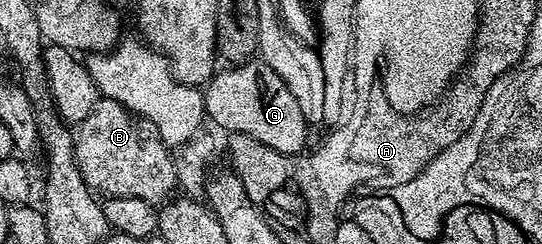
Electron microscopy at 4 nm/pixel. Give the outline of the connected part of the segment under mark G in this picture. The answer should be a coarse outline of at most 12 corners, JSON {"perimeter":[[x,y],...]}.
{"perimeter":[[264,59],[214,72],[205,115],[280,153],[307,119]]}

